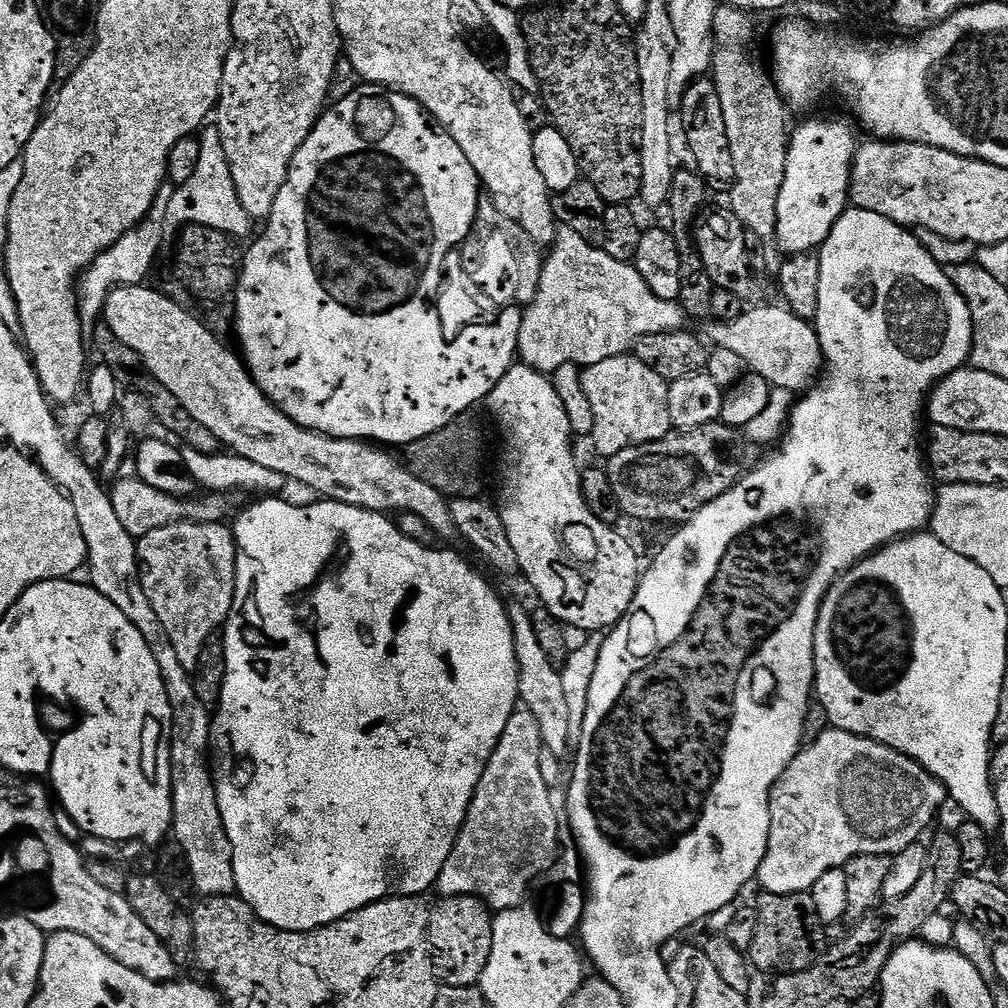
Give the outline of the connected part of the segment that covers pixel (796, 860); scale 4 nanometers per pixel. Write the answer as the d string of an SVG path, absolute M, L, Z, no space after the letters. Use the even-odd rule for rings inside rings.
M829 727L826 732L821 734L813 745L801 747L797 756L790 762L790 766L778 778L778 782L772 788L770 794L770 838L768 839L768 849L766 858L762 858L762 866L758 873L758 884L764 892L774 894L794 894L795 892L808 892L826 874L835 868L843 868L854 858L865 856L866 854L882 854L883 856L895 857L897 852L906 850L906 846L917 843L921 839L920 835L935 821L936 813L939 812L946 799L946 785L938 778L929 774L917 760L894 750L885 744L879 744L877 740L871 740L865 736L855 736L849 732L843 732L837 728Z

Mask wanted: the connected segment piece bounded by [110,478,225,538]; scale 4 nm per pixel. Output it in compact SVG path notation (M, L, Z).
M120 478L111 485L110 495L122 526L126 526L129 534L137 538L150 534L150 530L158 530L162 526L170 526L183 520L193 520L199 524L219 524L225 519L225 497L220 494L200 494L195 498L171 496L164 494L162 490L154 490L154 486L146 486L146 482L138 478Z

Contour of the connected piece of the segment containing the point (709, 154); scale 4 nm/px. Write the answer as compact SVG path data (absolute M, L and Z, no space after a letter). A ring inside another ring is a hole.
M701 78L684 91L683 98L678 101L678 120L684 123L684 136L688 139L688 148L696 159L695 171L713 193L727 193L734 182L734 157L730 155L730 138L726 138L726 118L722 118L722 98L718 98L716 84L711 78Z

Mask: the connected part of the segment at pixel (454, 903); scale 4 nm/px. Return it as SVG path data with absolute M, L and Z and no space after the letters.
M446 896L437 901L428 914L428 943L438 961L439 975L445 985L454 988L479 985L492 949L493 913L476 896Z

